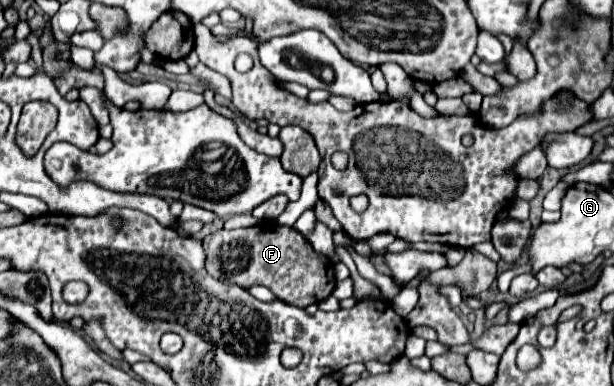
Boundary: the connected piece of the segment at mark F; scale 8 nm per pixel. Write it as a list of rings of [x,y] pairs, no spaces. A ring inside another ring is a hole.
[[[255,225],[247,229],[217,231],[203,239],[203,249],[207,255],[205,269],[211,277],[223,279],[225,283],[235,283],[243,289],[265,285],[281,301],[295,307],[319,303],[335,289],[333,263],[315,253],[311,243],[299,231],[289,227],[273,225],[273,229],[269,229],[265,225]]]

